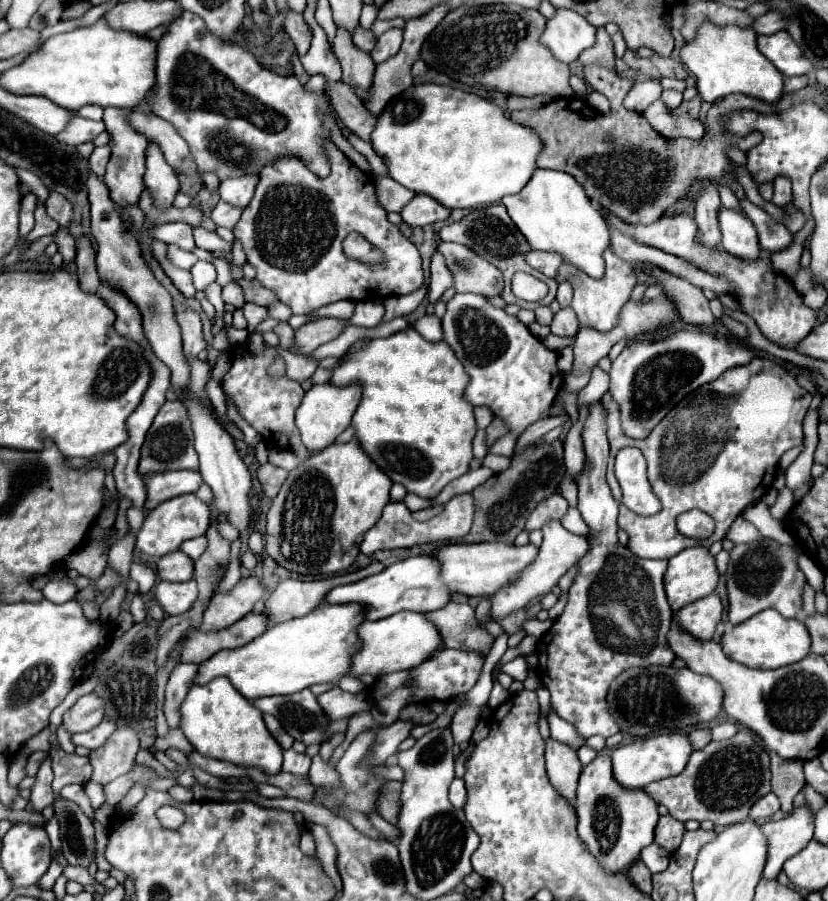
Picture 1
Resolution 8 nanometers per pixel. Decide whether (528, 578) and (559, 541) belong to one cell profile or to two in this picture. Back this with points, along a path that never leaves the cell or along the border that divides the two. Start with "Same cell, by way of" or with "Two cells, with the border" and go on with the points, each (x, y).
Same cell, by way of (552, 562)

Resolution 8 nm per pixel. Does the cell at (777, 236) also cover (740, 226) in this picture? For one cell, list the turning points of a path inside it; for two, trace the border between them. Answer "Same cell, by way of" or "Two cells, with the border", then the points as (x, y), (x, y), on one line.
Two cells, with the border (743, 214), (754, 223), (755, 229), (758, 233), (759, 245), (761, 246), (763, 253)

